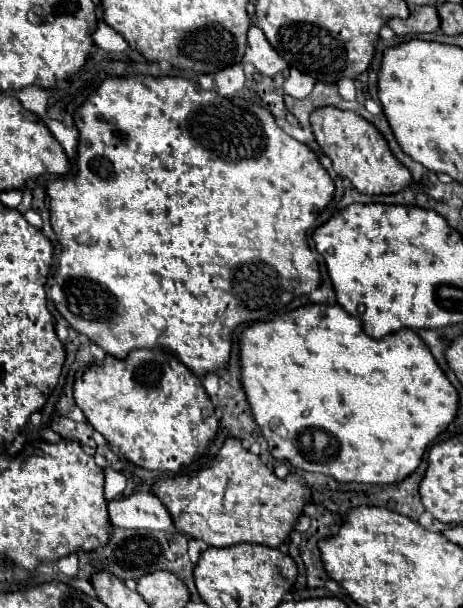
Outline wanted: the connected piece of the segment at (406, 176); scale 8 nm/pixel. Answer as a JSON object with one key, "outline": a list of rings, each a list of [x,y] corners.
{"outline":[[[326,106],[312,112],[310,124],[322,152],[332,160],[334,172],[342,178],[348,178],[358,192],[370,196],[396,194],[412,182],[410,170],[396,160],[380,130],[376,130],[372,122],[360,118],[356,112],[344,112],[336,110],[334,106]]]}

